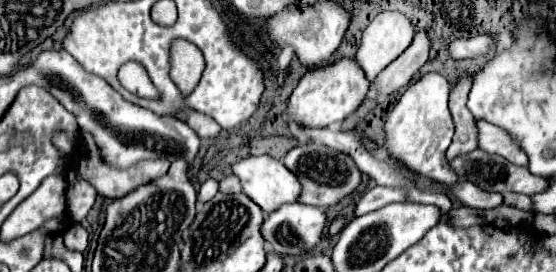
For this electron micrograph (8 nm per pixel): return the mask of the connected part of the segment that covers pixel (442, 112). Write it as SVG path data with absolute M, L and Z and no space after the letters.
M428 73L420 81L410 85L388 113L384 139L390 161L400 163L404 169L416 175L440 181L446 187L454 187L458 183L458 175L448 165L448 161L444 161L444 153L454 135L454 123L448 111L448 93L450 85L438 73Z

